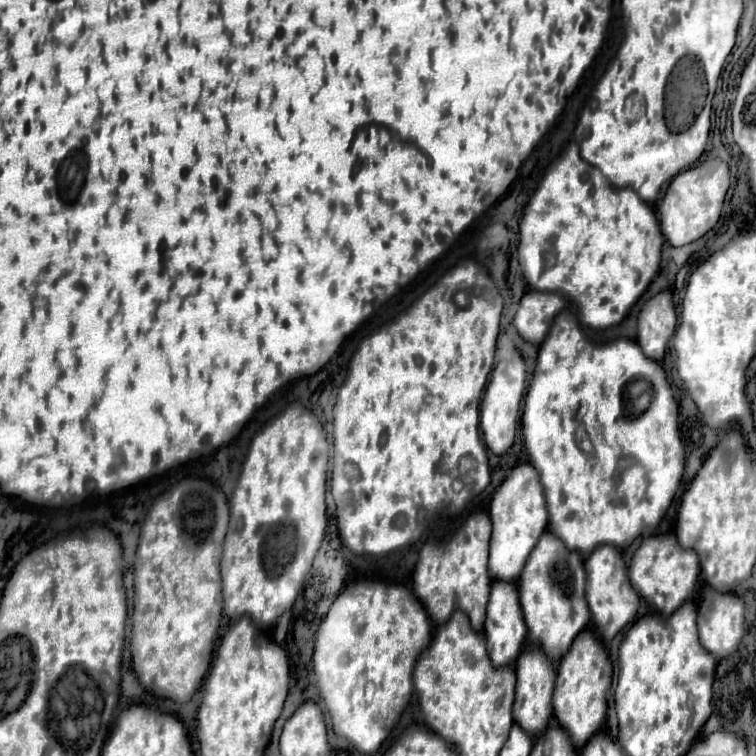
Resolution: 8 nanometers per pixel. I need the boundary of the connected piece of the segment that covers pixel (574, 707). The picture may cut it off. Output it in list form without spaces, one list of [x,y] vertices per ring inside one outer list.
[[[582,631],[576,639],[574,645],[570,647],[570,653],[562,657],[558,665],[558,677],[554,685],[554,717],[558,719],[560,727],[566,729],[566,733],[572,739],[574,749],[582,749],[586,741],[594,733],[598,733],[604,723],[606,723],[606,693],[612,683],[612,663],[608,663],[608,655],[594,631]]]

